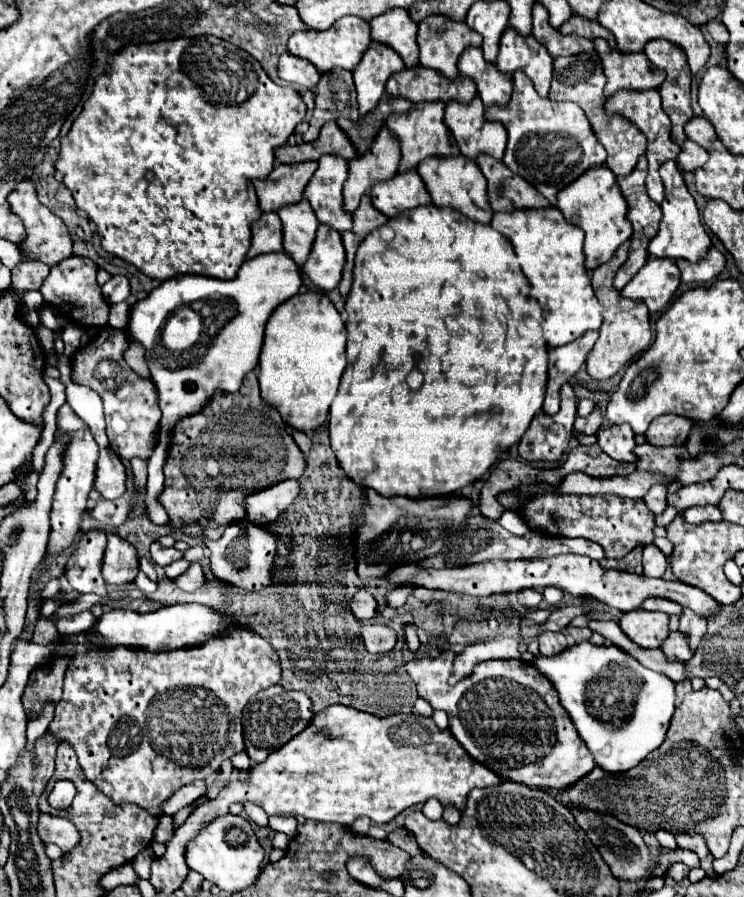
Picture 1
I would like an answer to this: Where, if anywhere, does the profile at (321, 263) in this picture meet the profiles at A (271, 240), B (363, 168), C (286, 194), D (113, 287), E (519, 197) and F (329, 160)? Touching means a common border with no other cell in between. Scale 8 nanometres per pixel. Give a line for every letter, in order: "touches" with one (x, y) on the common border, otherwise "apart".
A: apart
B: apart
C: apart
D: apart
E: apart
F: touches (331, 227)

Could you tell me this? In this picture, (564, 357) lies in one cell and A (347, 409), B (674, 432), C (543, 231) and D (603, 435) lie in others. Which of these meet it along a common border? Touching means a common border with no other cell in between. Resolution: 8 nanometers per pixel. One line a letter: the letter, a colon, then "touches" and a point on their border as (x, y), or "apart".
A: touches (547, 375)
B: apart
C: touches (579, 336)
D: apart

